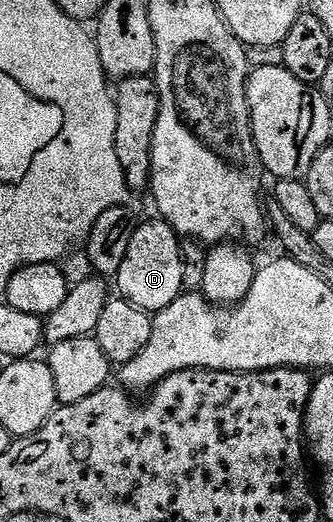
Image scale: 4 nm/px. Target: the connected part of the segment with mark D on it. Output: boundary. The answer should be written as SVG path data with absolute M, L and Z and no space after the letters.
M153 219L142 221L136 235L132 235L132 243L128 247L128 255L124 255L124 263L120 267L116 284L121 300L130 301L136 308L145 309L153 315L168 307L184 290L184 263L182 262L182 241L178 232L166 221Z

